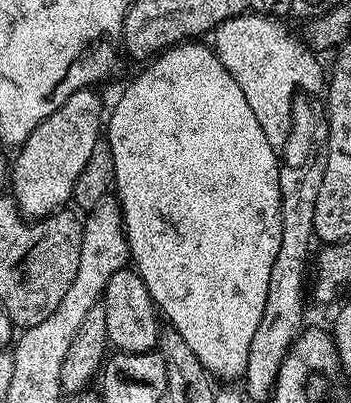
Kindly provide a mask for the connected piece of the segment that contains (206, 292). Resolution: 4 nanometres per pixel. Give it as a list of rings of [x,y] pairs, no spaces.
[[[198,39],[183,41],[179,44],[172,45],[168,49],[163,49],[145,66],[146,69],[139,77],[134,77],[130,81],[130,86],[122,93],[122,98],[114,105],[114,110],[109,110],[108,120],[104,125],[104,139],[110,145],[112,151],[112,163],[114,164],[114,183],[113,192],[116,194],[118,206],[122,209],[122,222],[126,228],[126,238],[128,239],[128,247],[130,248],[130,261],[134,272],[140,275],[140,279],[144,279],[144,287],[148,287],[148,291],[152,295],[155,306],[163,318],[168,320],[169,328],[180,331],[180,335],[184,335],[184,343],[188,343],[188,347],[192,347],[196,359],[200,359],[200,363],[206,369],[206,372],[215,378],[223,377],[221,380],[226,383],[233,382],[235,379],[241,378],[245,371],[245,365],[248,363],[248,351],[252,344],[253,335],[256,333],[256,327],[261,323],[261,316],[264,315],[265,300],[268,297],[269,276],[272,275],[272,265],[276,262],[277,251],[281,243],[281,191],[280,179],[278,178],[278,166],[280,164],[280,153],[272,147],[272,143],[268,143],[268,135],[264,135],[264,127],[260,127],[260,122],[256,119],[256,115],[252,115],[252,107],[248,107],[248,99],[244,99],[244,91],[240,91],[240,83],[236,83],[236,79],[232,79],[232,75],[224,67],[224,63],[220,63],[217,53],[209,44],[201,45],[203,42]]]

